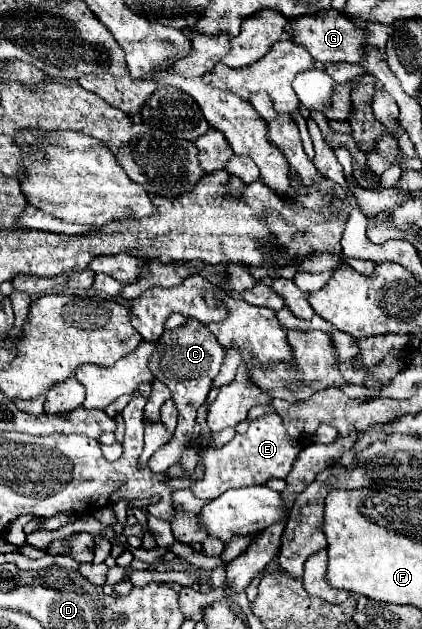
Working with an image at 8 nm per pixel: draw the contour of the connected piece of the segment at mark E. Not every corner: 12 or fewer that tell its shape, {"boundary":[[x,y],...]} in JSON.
{"boundary":[[275,413],[223,449],[187,447],[191,485],[209,501],[233,487],[285,479],[303,443]]}

